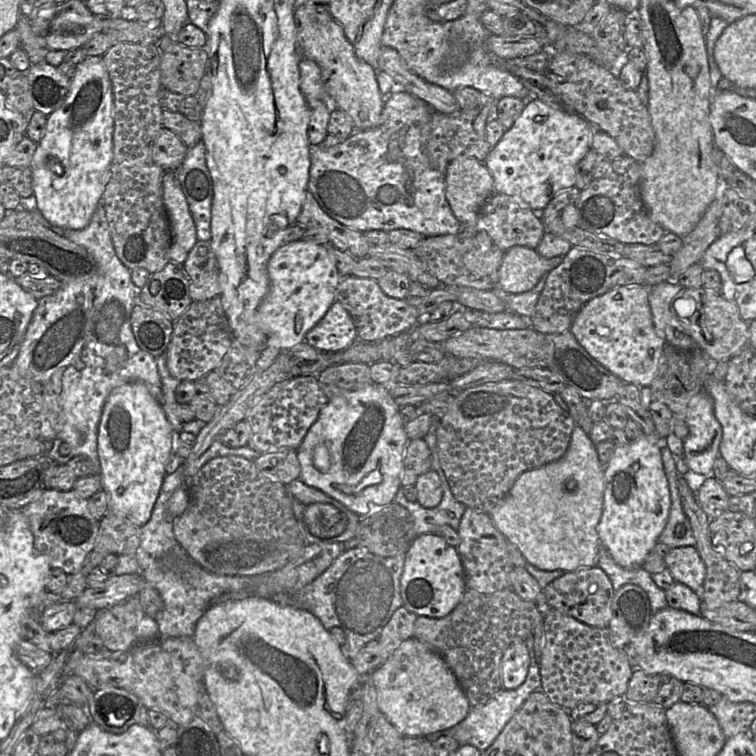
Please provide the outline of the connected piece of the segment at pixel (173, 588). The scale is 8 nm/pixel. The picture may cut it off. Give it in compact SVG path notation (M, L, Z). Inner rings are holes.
M217 439L211 444L208 450L195 461L183 461L176 471L165 476L151 517L148 522L141 527L141 541L136 552L129 555L118 556L118 563L110 572L111 575L139 574L159 592L163 601L163 608L156 614L154 619L158 624L160 637L192 638L198 620L208 607L215 603L215 600L219 596L226 593L226 589L228 589L228 591L243 591L246 587L254 585L254 577L216 575L204 570L187 556L174 537L172 525L173 518L168 510L169 498L176 488L182 485L188 488L188 480L192 479L195 474L213 458L234 455L254 461L259 454L260 453L248 445L239 448L230 448ZM172 554L181 559L180 562L177 562L176 568L172 568L167 564L167 560Z

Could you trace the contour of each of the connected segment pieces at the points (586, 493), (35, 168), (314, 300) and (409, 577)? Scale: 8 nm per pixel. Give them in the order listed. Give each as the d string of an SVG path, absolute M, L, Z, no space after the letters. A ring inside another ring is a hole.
M576 425L566 453L556 461L523 472L489 516L497 530L518 548L526 561L540 570L572 572L596 567L602 546L597 526L603 511L604 489L605 468L599 461L596 447L588 434Z
M102 56L86 57L75 66L69 92L63 104L46 121L44 135L33 154L32 172L35 209L51 226L64 230L85 228L97 207L102 203L106 187L106 173L113 159L113 92Z
M303 239L281 245L270 257L267 272L269 290L257 310L256 321L267 338L275 338L280 350L288 351L299 343L307 342L307 333L318 324L336 300L341 276L330 245L320 245Z
M436 533L416 536L405 553L400 578L403 606L417 616L442 618L458 605L465 591L465 575L457 548Z

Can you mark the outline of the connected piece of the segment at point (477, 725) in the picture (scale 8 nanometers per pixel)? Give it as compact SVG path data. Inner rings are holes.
M528 651L530 664L524 682L515 689L502 688L485 703L471 706L467 716L455 726L426 736L429 740L436 740L441 735L448 735L456 739L460 745L469 744L484 752L501 733L505 725L521 708L529 695L541 687L539 663L536 660L535 651Z

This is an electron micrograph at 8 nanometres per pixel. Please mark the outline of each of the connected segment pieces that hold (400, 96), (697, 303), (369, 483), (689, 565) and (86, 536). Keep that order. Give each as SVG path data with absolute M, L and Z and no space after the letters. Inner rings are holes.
M395 89L385 98L381 123L371 129L355 131L336 146L311 148L308 191L331 218L359 232L408 229L425 237L458 234L463 226L453 214L445 191L445 174L436 170L426 154L429 121L432 113L423 100Z
M704 286L684 288L672 301L671 309L697 347L715 361L729 361L749 343L749 325L739 313L738 306Z
M377 383L329 399L297 449L301 466L299 479L338 500L360 517L393 503L401 487L403 457L410 440L400 408L389 393L389 386Z
M695 546L671 548L664 560L675 582L685 584L701 597L706 567L697 548Z
M45 489L22 511L28 518L36 550L48 557L51 568L59 568L68 575L78 572L95 546L100 525L90 512L88 499L73 489Z

